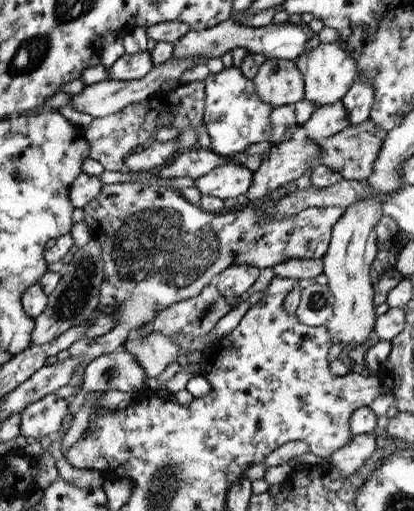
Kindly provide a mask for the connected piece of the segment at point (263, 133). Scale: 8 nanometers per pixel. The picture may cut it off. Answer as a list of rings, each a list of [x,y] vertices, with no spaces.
[[[229,67],[222,72],[209,74],[204,80],[205,99],[203,124],[206,127],[210,151],[230,158],[239,151],[259,141],[269,141],[271,105],[260,101],[252,81],[241,75],[240,69]]]

